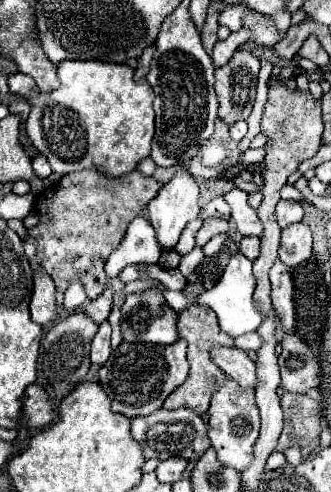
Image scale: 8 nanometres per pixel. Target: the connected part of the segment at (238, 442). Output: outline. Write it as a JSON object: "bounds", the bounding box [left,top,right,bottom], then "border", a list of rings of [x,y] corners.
{"bounds":[207,379,259,473],"border":[[[231,379],[219,383],[211,397],[207,435],[211,439],[211,447],[217,451],[217,459],[221,461],[221,465],[233,467],[239,473],[245,471],[253,461],[253,445],[259,437],[259,407],[255,403],[255,389],[243,391],[239,383]]]}

